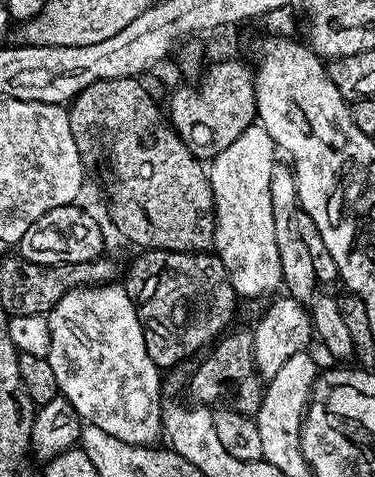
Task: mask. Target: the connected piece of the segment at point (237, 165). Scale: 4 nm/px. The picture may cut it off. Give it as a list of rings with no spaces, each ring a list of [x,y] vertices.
[[[256,122],[251,124],[227,149],[221,150],[209,164],[211,189],[215,199],[214,251],[231,279],[236,297],[267,296],[283,284],[281,258],[277,254],[277,238],[273,235],[273,197],[269,195],[269,182],[273,182],[273,170],[277,163],[277,149],[273,138]]]

